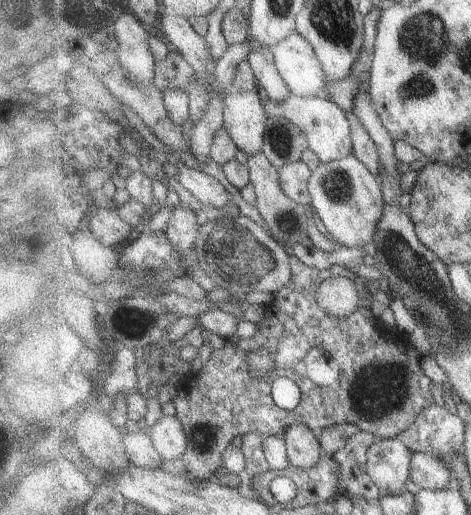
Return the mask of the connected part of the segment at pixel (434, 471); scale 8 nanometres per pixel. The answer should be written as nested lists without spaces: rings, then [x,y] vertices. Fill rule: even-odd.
[[[416,451],[412,460],[412,480],[420,489],[447,489],[453,478],[455,475],[445,458],[425,451]]]

